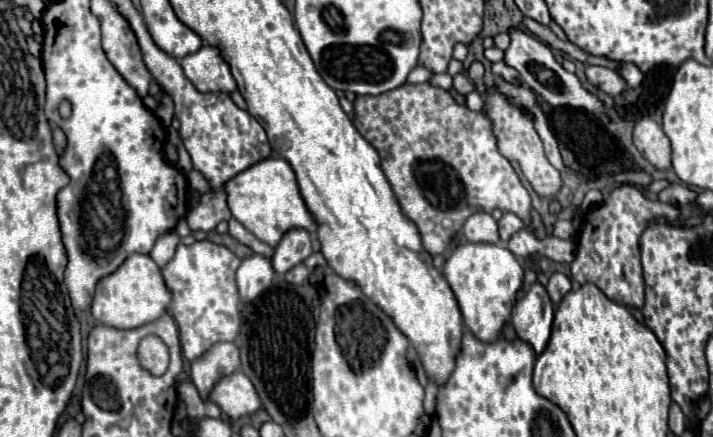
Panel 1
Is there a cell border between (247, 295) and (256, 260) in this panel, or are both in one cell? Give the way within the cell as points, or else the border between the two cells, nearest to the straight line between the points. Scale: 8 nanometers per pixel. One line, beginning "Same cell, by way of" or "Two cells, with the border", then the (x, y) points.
Same cell, by way of (249, 294)

